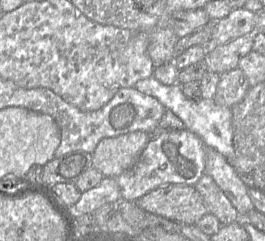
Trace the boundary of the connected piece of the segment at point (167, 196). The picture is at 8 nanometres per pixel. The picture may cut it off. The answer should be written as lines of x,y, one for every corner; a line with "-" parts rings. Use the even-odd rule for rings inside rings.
168,184
158,187
135,202
143,210
179,224
195,225
208,209
194,186

